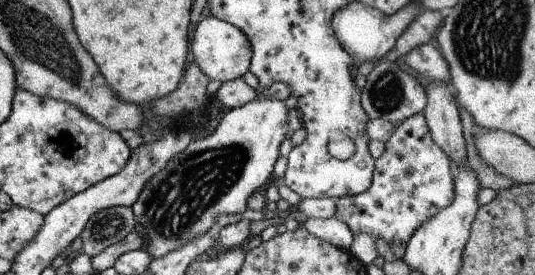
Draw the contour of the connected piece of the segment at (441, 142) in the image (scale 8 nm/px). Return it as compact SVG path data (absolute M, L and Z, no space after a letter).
M430 80L425 93L427 103L422 113L431 141L447 155L453 171L463 165L467 167L465 141L450 86L443 81Z

